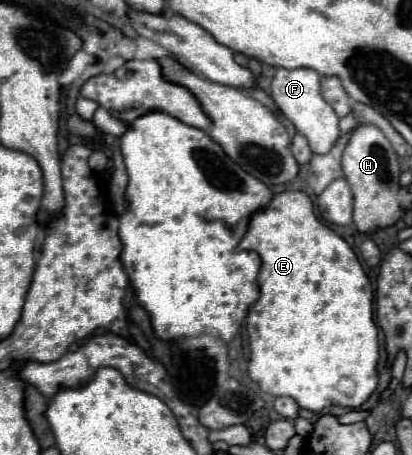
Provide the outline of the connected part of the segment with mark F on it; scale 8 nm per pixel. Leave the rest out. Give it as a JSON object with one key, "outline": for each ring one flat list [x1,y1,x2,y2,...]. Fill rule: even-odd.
{"outline":[[276,69,272,77,270,95,280,111,290,119,300,135,304,135,314,153,328,153,334,141,340,137,338,115,320,95,320,75,314,69]]}

